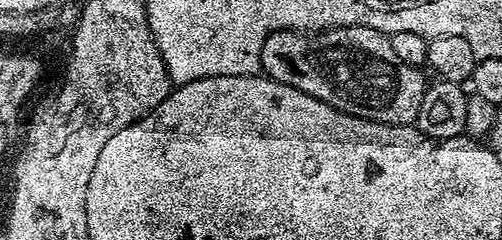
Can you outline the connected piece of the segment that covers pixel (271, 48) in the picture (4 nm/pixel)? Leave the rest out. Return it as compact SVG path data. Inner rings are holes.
M334 26L320 33L271 32L263 40L261 70L276 82L299 88L299 92L307 92L307 96L315 96L351 116L392 126L416 123L427 85L418 67L399 60L391 49L389 35L362 26Z

